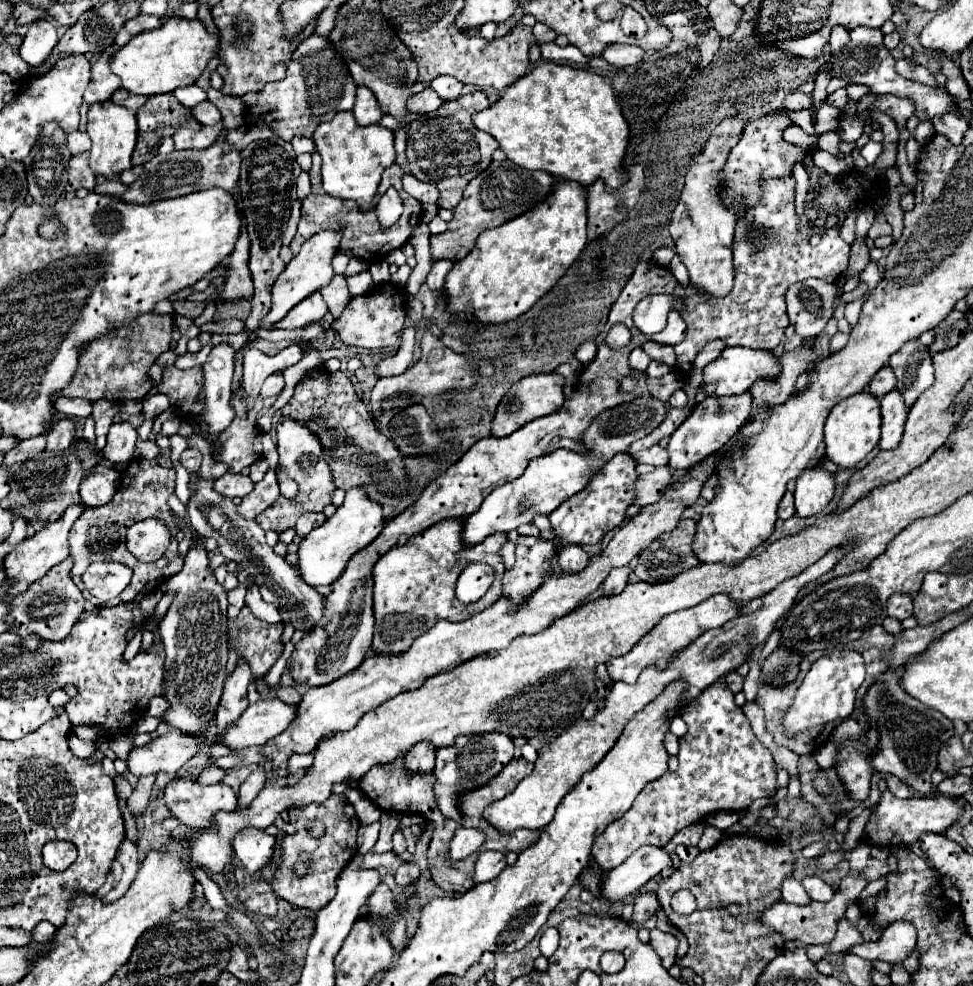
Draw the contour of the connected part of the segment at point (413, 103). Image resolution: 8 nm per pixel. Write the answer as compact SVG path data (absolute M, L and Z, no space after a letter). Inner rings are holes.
M427 87L427 89L423 89L421 93L413 95L413 97L409 99L409 103L407 103L407 107L409 107L413 113L417 113L417 115L431 113L431 111L439 109L441 105L443 105L443 99L441 99L431 87Z

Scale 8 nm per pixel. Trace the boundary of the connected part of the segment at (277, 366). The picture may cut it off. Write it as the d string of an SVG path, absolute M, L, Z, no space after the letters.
M289 345L287 349L283 349L275 357L269 357L265 353L261 353L259 349L245 349L245 353L243 353L243 379L241 379L239 387L247 393L247 397L257 401L263 381L269 375L299 363L303 353L305 351L301 345Z

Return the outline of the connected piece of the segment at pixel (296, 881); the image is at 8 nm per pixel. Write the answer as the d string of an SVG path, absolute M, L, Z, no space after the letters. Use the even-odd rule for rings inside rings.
M332 794L328 800L321 805L309 805L303 809L291 809L289 811L289 821L295 825L293 835L285 835L281 841L281 863L275 869L273 875L273 891L279 899L285 899L297 907L305 907L311 911L319 911L325 907L329 901L333 901L335 895L335 879L341 873L341 869L355 857L357 853L357 829L359 829L359 819L355 814L354 807L344 794ZM319 817L325 821L327 831L321 839L313 839L307 835L305 825L309 819ZM309 853L313 857L313 867L309 869L309 875L297 877L293 875L293 865L297 863L297 855Z

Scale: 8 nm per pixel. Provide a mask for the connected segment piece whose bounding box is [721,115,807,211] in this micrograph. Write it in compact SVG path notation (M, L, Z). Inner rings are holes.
M765 115L751 123L747 123L747 129L741 137L741 141L733 147L727 165L721 173L723 177L723 201L725 205L739 205L739 209L753 207L761 199L761 179L769 177L785 177L791 175L791 167L795 163L803 163L805 151L801 147L795 147L791 143L785 143L781 133L785 127L791 125L791 119L787 115Z

